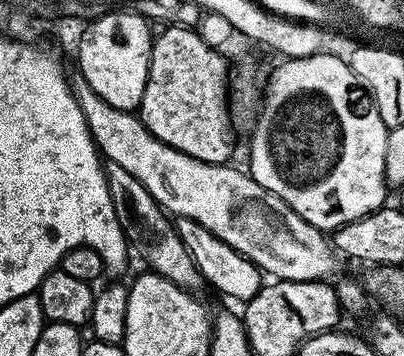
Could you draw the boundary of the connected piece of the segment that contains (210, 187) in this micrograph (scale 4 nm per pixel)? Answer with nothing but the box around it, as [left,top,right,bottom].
[71,74,339,280]

